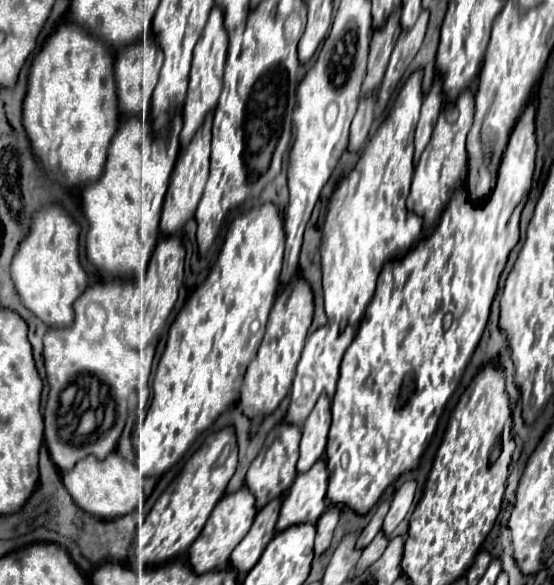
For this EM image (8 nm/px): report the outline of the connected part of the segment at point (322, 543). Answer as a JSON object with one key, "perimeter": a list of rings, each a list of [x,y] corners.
{"perimeter":[[[330,505],[324,511],[322,519],[318,519],[318,523],[316,523],[318,533],[316,533],[316,541],[314,541],[316,553],[324,553],[330,547],[330,539],[332,539],[334,527],[338,523],[338,517],[340,517],[340,507],[338,505]]]}

